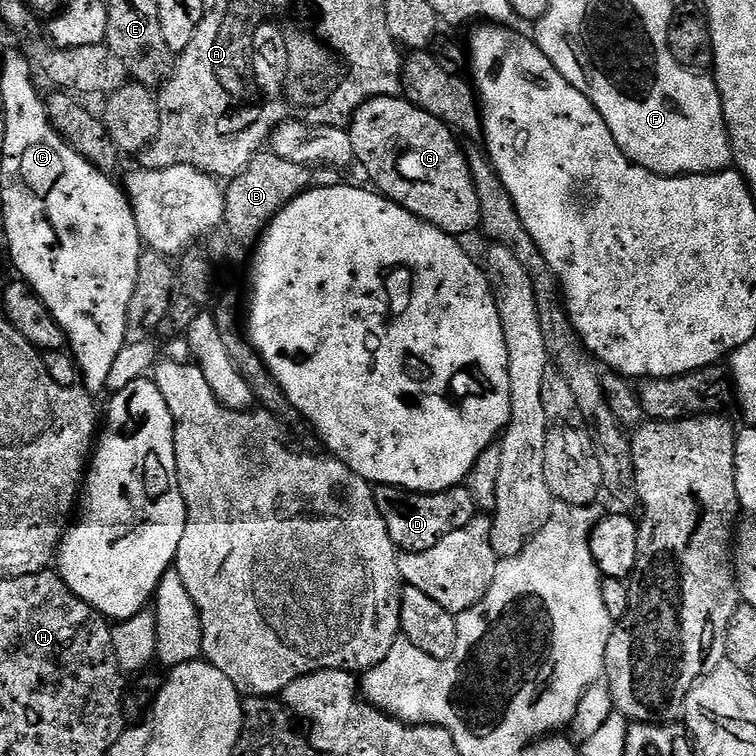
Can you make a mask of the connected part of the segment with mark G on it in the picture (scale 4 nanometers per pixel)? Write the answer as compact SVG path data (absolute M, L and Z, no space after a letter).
M379 96L367 100L352 115L350 131L355 163L364 167L365 174L377 184L373 185L381 196L387 196L419 220L457 238L464 238L467 232L475 228L477 231L481 227L482 209L478 206L478 190L474 190L474 178L464 157L461 141L447 124L400 96Z

